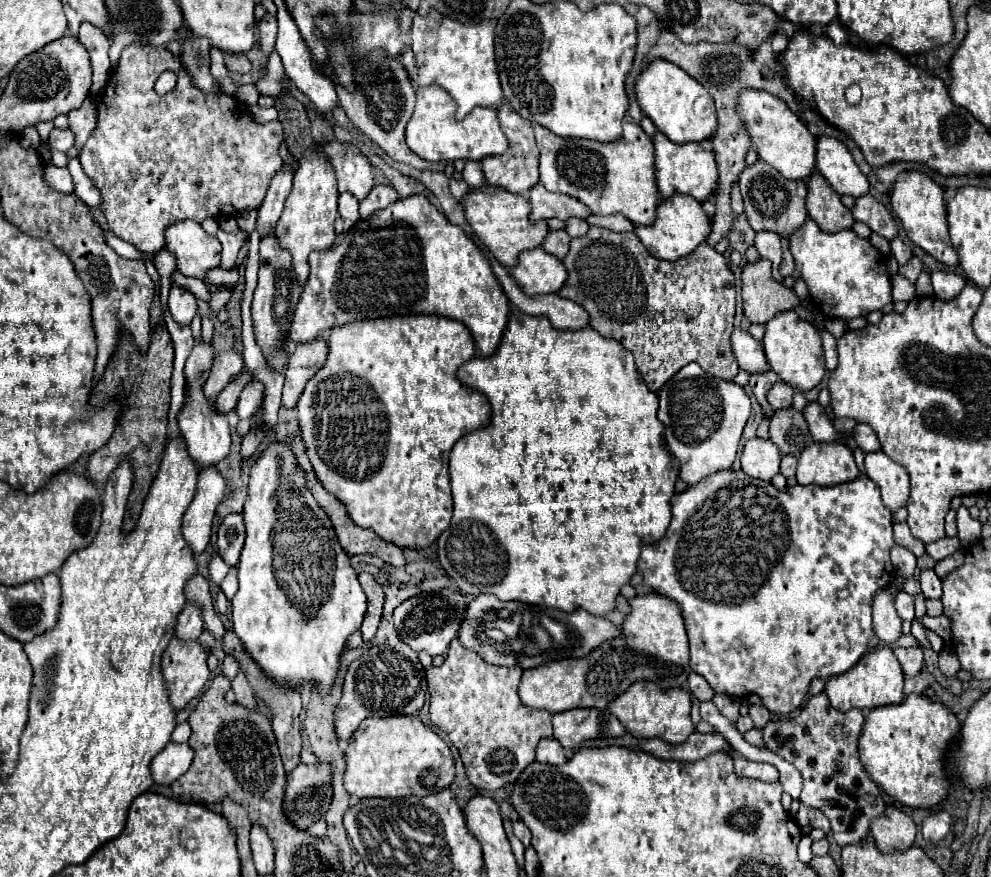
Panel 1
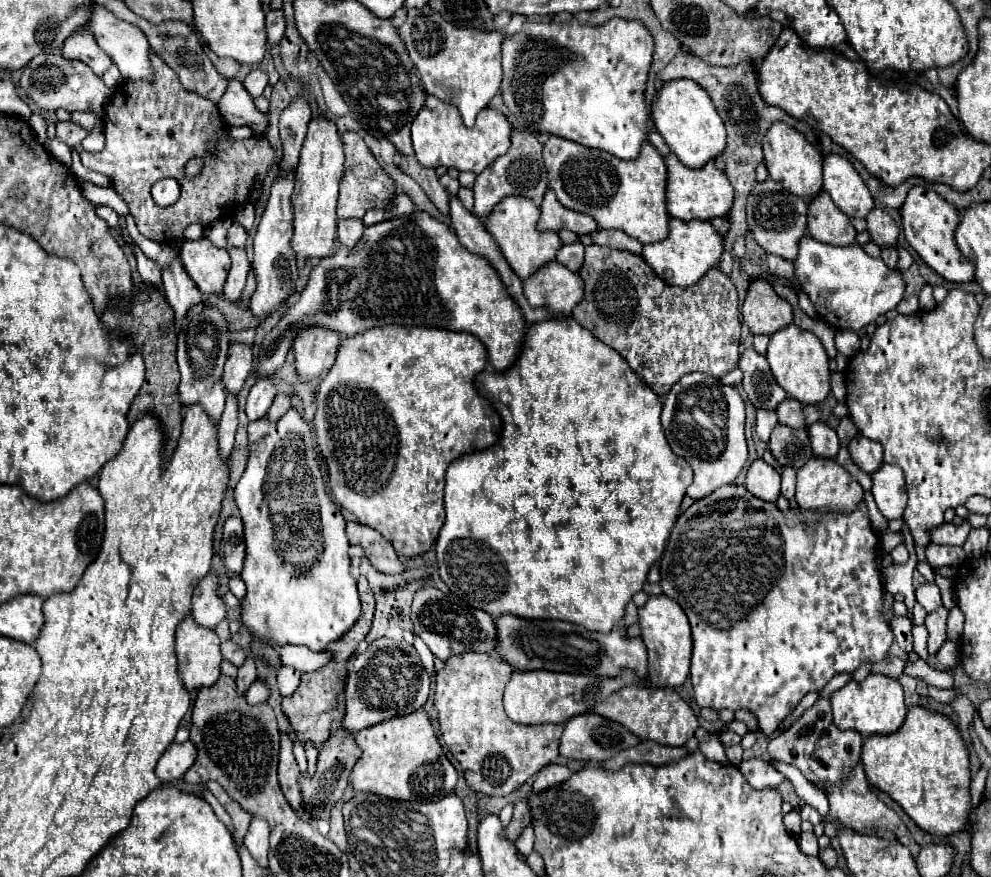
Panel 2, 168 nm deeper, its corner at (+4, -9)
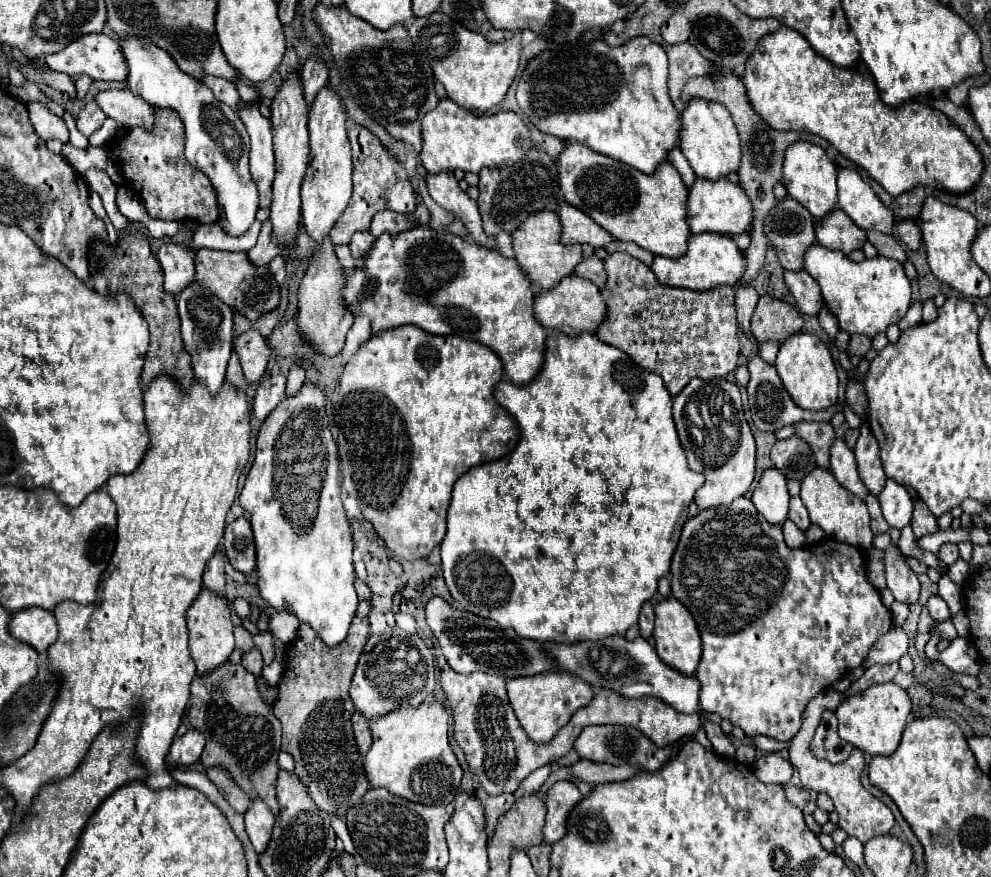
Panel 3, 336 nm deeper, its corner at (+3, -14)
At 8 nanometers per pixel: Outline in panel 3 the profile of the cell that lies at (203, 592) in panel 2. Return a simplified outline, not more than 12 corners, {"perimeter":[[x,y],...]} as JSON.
{"perimeter":[[221,554],[209,560],[203,588],[225,596],[225,570]]}

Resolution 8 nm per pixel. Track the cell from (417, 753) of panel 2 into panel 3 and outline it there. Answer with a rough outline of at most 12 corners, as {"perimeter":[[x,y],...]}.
{"perimeter":[[445,706],[371,722],[365,774],[417,804],[455,800]]}

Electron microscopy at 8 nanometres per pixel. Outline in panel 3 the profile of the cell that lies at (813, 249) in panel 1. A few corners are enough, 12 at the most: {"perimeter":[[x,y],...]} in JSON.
{"perimeter":[[813,244],[803,270],[839,328],[897,324],[911,284],[897,260]]}

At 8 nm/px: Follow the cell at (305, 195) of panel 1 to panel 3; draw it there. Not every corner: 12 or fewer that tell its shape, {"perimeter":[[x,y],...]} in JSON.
{"perimeter":[[329,86],[309,112],[303,228],[317,244],[351,198],[351,146]]}

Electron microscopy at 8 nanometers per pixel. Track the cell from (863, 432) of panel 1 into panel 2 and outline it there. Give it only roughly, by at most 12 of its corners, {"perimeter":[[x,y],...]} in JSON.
{"perimeter":[[858,433],[852,461],[868,475],[884,463],[882,445]]}

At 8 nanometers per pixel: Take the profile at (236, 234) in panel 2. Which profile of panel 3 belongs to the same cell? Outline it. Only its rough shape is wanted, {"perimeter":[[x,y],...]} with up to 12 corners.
{"perimeter":[[119,38],[127,90],[179,112],[219,224],[255,222],[249,136],[233,108],[151,38]]}

